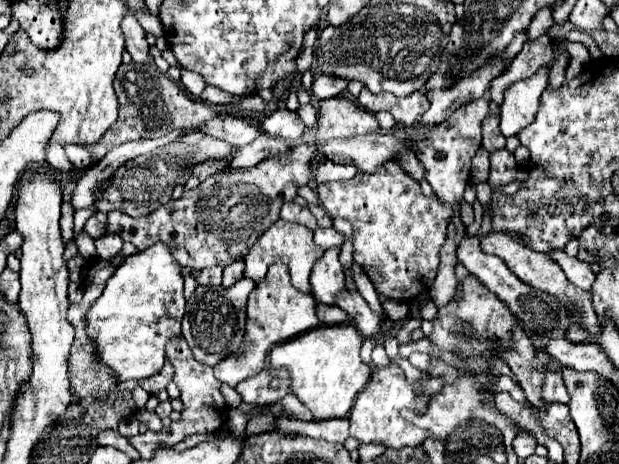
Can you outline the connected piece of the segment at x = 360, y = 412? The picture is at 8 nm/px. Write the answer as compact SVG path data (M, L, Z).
M391 360L387 366L379 366L375 368L375 372L371 374L371 380L367 382L365 390L359 394L359 398L355 400L355 406L349 412L349 436L357 438L361 444L369 444L369 442L381 442L387 448L405 448L405 446L421 446L423 440L431 436L427 430L421 430L417 426L413 426L411 422L407 422L401 416L403 408L415 410L417 414L425 414L427 404L431 402L431 398L445 386L443 376L435 376L435 378L427 378L421 382L421 394L415 394L415 384L407 382L403 370Z

